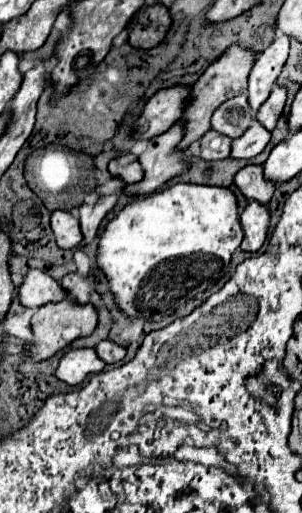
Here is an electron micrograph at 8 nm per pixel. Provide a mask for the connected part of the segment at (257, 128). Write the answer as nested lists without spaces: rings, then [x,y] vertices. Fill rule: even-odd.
[[[253,119],[253,125],[243,133],[243,137],[233,141],[231,157],[235,157],[235,159],[251,159],[251,157],[259,155],[265,149],[269,139],[271,139],[271,133],[257,119]]]

